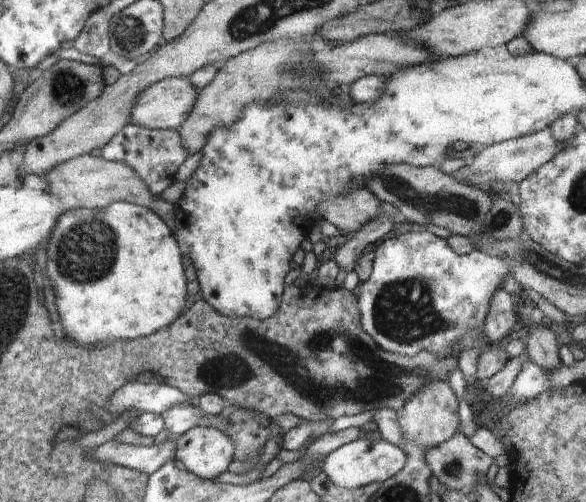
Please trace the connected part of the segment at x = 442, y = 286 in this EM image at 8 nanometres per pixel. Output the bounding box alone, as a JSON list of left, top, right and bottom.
[358,231,510,356]

